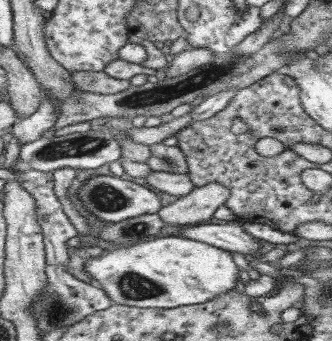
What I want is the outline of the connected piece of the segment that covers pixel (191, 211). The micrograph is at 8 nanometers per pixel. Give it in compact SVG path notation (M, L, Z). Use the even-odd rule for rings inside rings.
M207 183L201 187L194 186L187 195L163 206L157 214L169 225L205 224L230 195L230 189L223 184Z

